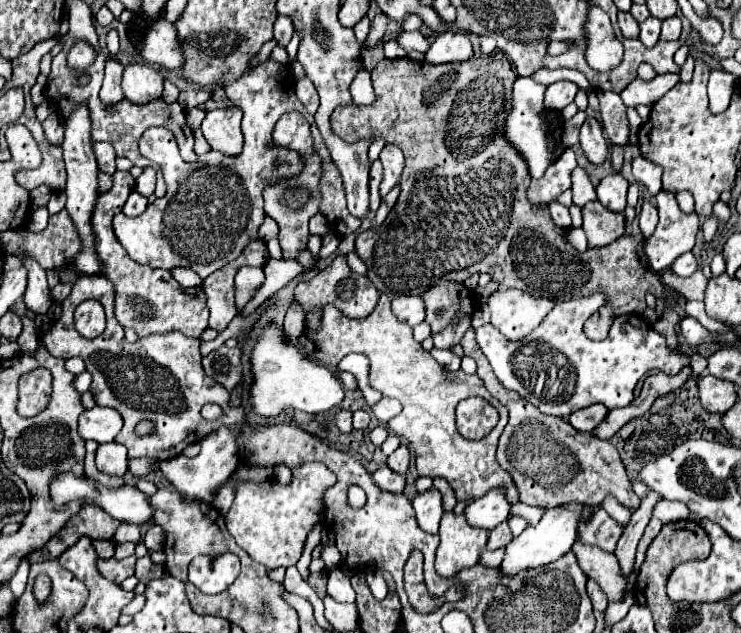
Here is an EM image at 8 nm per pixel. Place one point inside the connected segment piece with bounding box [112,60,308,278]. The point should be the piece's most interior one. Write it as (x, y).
(211, 212)

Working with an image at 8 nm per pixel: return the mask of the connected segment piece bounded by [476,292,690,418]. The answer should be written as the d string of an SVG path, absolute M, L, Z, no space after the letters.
M596 292L592 296L574 298L568 302L558 304L538 328L534 328L528 336L524 336L518 342L510 342L506 336L502 336L492 324L486 324L476 330L476 340L488 358L496 378L502 382L504 388L518 392L522 398L526 398L530 404L534 404L540 412L566 418L574 410L586 408L590 404L604 404L608 410L628 406L634 400L634 388L638 380L652 368L660 368L668 376L676 376L682 368L690 366L690 356L684 354L680 348L668 348L666 338L654 330L654 326L642 316L642 314L622 314L616 316L610 326L610 336L602 342L590 340L582 326L584 322L596 312L596 302L606 302L606 294Z

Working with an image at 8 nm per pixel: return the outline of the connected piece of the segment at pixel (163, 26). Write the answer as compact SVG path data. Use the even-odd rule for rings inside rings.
M164 18L150 26L150 32L146 34L140 56L148 64L166 66L170 70L182 68L182 60L186 60L182 56L182 48L178 48L176 28Z

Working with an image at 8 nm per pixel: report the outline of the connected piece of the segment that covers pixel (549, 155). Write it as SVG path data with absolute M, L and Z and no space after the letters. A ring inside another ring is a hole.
M518 78L516 84L514 84L514 108L506 118L506 132L504 132L506 138L510 140L510 144L526 158L532 178L542 178L546 168L560 154L560 146L558 148L548 148L548 144L546 144L548 134L546 134L544 124L542 124L544 92L546 92L544 84L540 84L540 82L532 80L532 78Z

